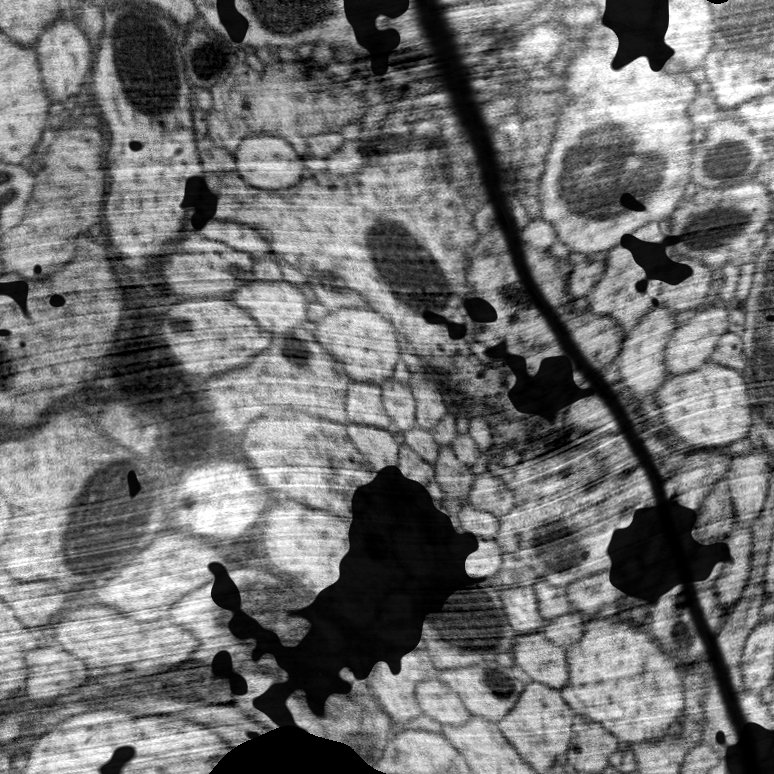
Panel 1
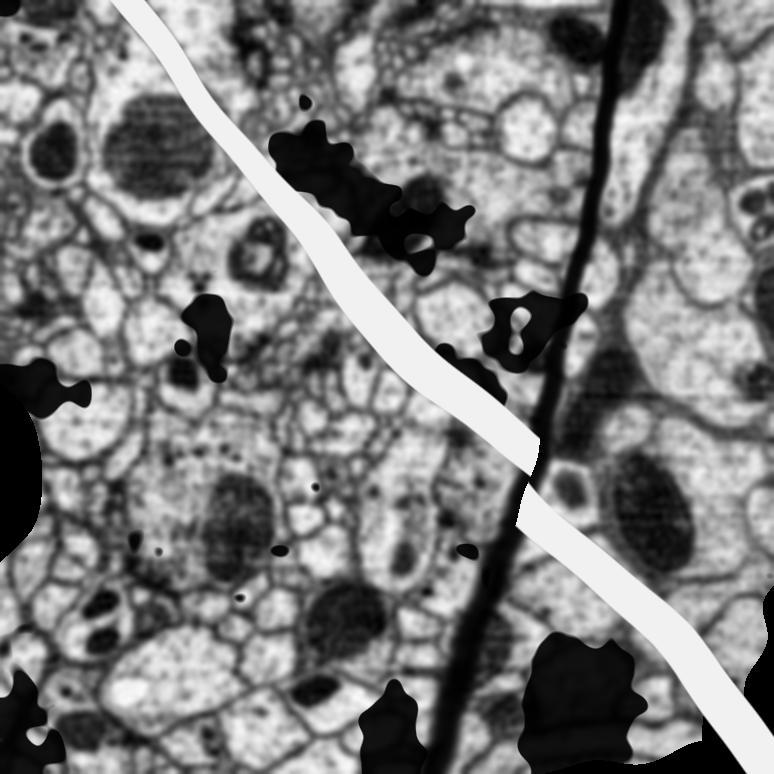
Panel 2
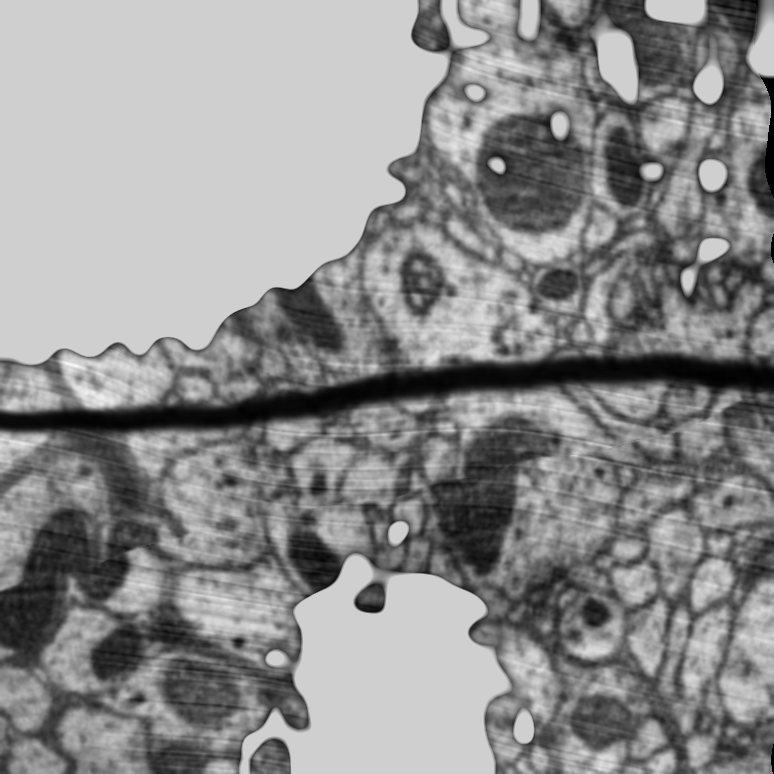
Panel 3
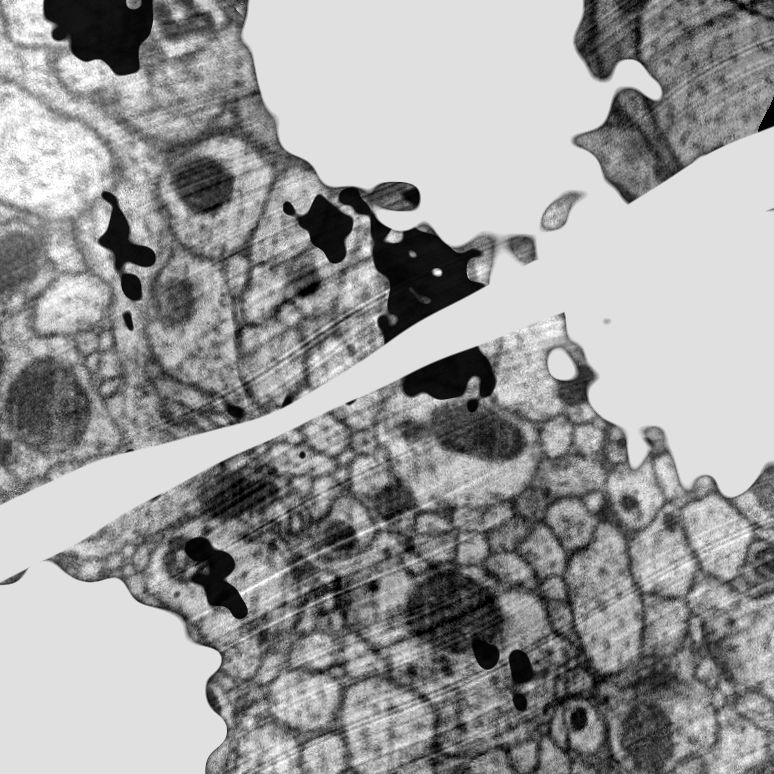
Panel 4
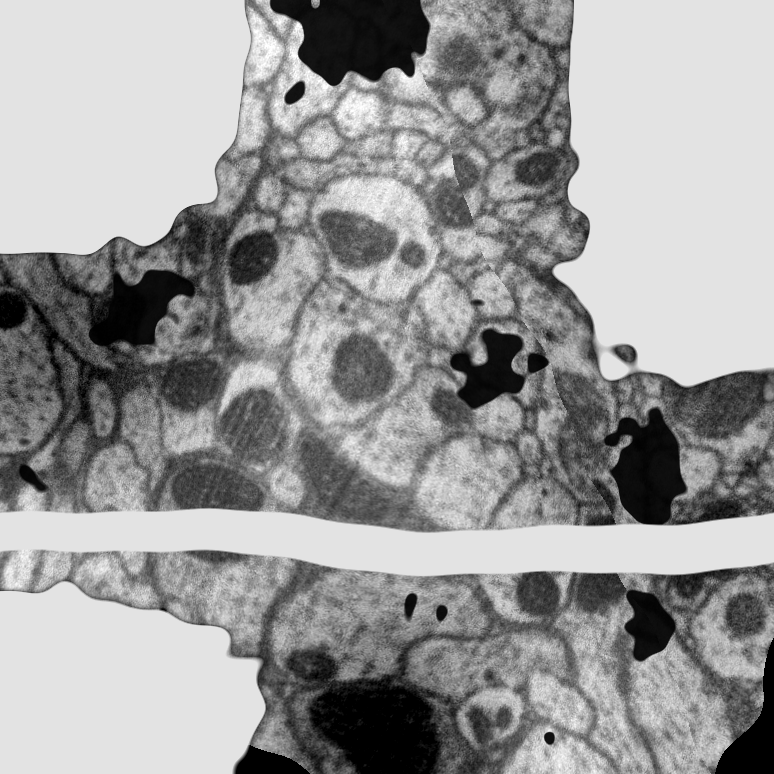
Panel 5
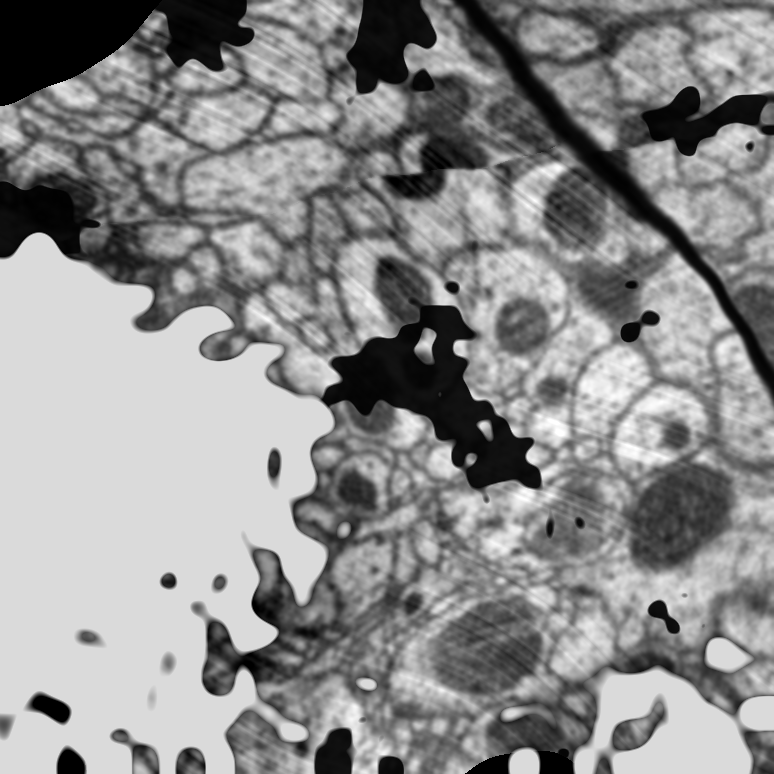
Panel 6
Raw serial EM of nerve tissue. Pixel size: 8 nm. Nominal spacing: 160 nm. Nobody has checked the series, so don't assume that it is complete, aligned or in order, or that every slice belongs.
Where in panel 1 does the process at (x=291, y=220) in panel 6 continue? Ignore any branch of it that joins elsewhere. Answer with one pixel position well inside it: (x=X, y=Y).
(x=542, y=661)

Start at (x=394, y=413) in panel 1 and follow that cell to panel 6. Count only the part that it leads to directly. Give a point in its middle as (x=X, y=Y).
(x=445, y=462)

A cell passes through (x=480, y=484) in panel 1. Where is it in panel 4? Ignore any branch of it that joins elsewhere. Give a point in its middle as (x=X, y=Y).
(x=436, y=548)

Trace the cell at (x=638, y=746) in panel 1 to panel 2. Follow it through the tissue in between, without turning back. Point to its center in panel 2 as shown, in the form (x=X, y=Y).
(x=97, y=751)

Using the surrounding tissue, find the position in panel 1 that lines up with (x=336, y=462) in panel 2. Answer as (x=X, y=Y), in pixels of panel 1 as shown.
(x=450, y=469)

